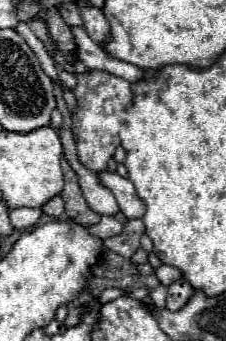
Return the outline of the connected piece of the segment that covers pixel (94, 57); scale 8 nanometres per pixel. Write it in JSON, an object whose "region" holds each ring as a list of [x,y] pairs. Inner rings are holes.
{"region":[[[73,27],[73,35],[75,35],[75,43],[77,43],[77,61],[75,63],[67,63],[65,55],[61,51],[55,51],[55,61],[61,63],[67,71],[71,73],[83,73],[83,71],[89,71],[89,69],[99,69],[99,71],[107,71],[111,75],[117,75],[117,77],[123,77],[127,81],[139,81],[143,77],[143,69],[133,65],[133,63],[127,63],[127,61],[121,61],[117,57],[111,57],[101,45],[97,45],[87,33],[83,27]]]}

